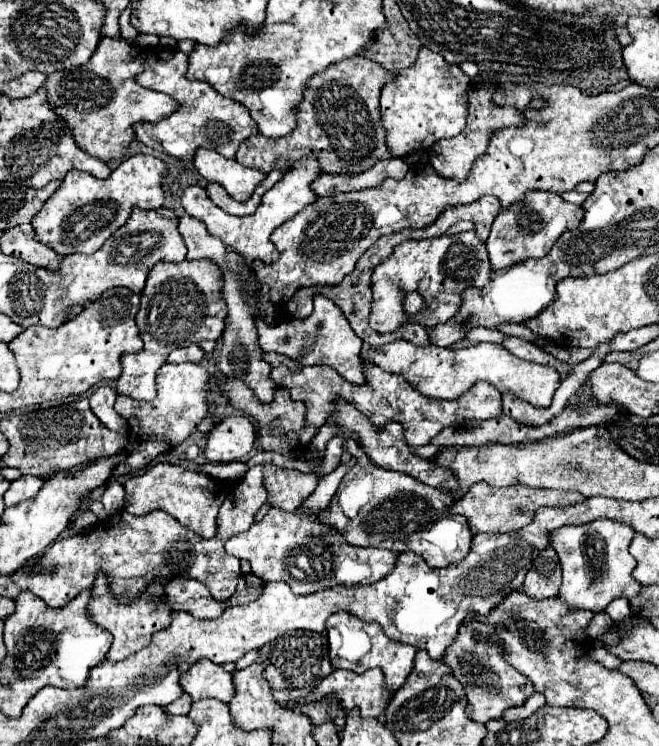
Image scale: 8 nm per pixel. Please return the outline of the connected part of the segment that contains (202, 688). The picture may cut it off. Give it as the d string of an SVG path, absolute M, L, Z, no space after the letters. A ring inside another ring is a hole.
M209 660L195 662L181 676L181 686L187 694L191 694L193 700L217 698L217 700L229 702L235 694L231 674L221 664L213 664Z

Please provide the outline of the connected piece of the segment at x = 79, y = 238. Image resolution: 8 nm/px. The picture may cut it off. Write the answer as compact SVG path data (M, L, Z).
M133 154L129 158L123 158L105 180L91 178L89 174L79 170L71 170L61 182L57 194L53 194L49 202L45 202L41 212L31 220L37 232L37 240L51 246L63 256L75 252L97 252L101 244L127 222L135 206L143 210L163 206L165 192L161 180L167 176L167 172L167 164L151 154Z

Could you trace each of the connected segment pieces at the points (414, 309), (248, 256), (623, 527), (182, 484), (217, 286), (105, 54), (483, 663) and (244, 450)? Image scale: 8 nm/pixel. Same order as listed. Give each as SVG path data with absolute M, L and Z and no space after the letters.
M407 292L403 298L403 312L413 318L415 314L419 314L421 310L425 310L425 300L419 292Z
M295 164L289 172L285 172L285 176L271 188L265 192L263 202L259 204L257 212L251 216L231 216L225 210L217 208L211 198L207 198L205 188L201 186L189 186L183 196L181 196L181 206L185 208L185 212L193 218L199 218L209 234L213 234L215 238L221 238L225 242L225 246L233 248L243 262L247 264L247 268L251 270L251 264L255 260L261 260L265 264L271 264L279 258L279 250L271 244L271 232L283 224L285 220L293 218L299 210L303 210L307 204L311 204L313 200L317 200L317 196L309 190L309 184L319 176L319 164Z
M605 518L555 530L551 548L557 552L563 566L563 582L557 598L565 602L569 610L589 612L605 612L605 608L617 598L635 598L641 584L631 576L635 570L635 558L627 550L633 534L635 530L631 526Z
M157 462L141 476L131 476L125 482L125 510L131 514L147 514L151 510L165 510L177 518L183 526L199 534L201 538L213 538L217 532L219 506L225 500L225 488L217 486L207 474L191 472L169 462Z
M183 260L177 264L157 262L147 276L137 312L137 328L145 342L139 354L123 356L123 372L117 380L117 392L135 400L155 398L155 374L167 362L173 348L199 344L201 340L217 340L223 332L225 302L221 298L221 272L209 260Z
M101 38L85 66L57 70L43 84L55 114L69 122L75 142L103 162L125 154L125 148L135 138L133 124L155 124L179 110L179 104L171 96L147 90L135 82L135 76L143 70L144 61L145 54L127 40Z
M463 624L459 628L459 634L455 642L445 650L445 662L453 670L455 678L465 686L467 692L467 716L475 722L485 724L487 720L499 720L507 708L521 706L525 700L535 692L533 682L525 678L521 672L517 672L513 666L509 666L501 656L501 646L497 642L479 642L473 636L473 630L489 634L491 630L487 626L479 624Z
M229 416L219 422L207 438L205 458L209 462L233 462L245 458L257 440L255 424L245 416Z

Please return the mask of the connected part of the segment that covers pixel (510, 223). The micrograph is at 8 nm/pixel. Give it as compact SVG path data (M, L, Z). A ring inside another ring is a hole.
M529 192L525 198L509 208L501 208L499 216L493 222L491 234L487 238L487 250L489 250L489 260L493 270L509 268L513 264L519 264L527 258L541 258L545 256L557 238L579 226L583 220L583 206L565 202L559 194L555 192Z

